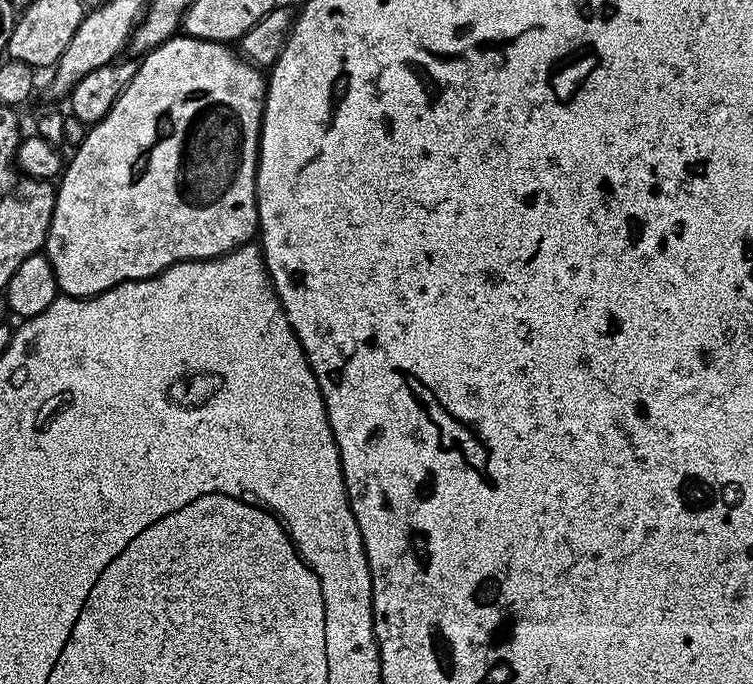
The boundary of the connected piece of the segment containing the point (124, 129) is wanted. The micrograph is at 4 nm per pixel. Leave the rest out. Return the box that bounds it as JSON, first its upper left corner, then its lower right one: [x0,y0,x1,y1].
[46,34,266,298]

